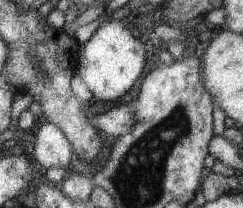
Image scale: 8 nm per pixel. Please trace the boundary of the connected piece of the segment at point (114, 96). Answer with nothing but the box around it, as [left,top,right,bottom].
[76,21,145,102]

